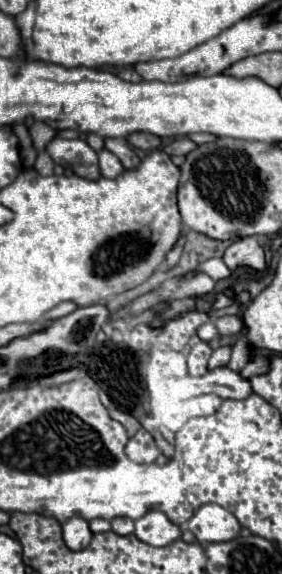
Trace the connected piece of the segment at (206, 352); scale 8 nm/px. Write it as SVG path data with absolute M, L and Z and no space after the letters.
M199 341L191 353L187 355L187 363L189 363L189 373L195 375L195 365L201 365L201 361L209 361L209 355L211 355L211 349L209 349L209 343L205 341Z

